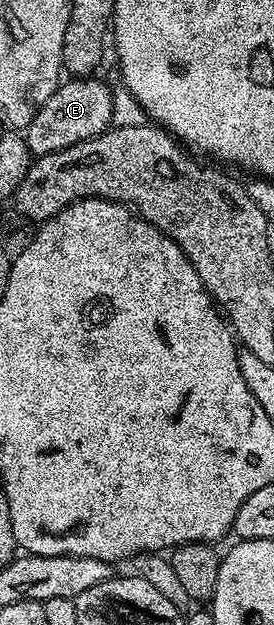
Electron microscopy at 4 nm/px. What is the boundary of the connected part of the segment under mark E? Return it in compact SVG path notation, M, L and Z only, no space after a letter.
M70 78L59 83L58 89L40 106L36 118L24 129L24 139L30 148L31 157L52 154L56 150L68 150L76 142L96 138L111 127L113 118L113 91L99 78Z

